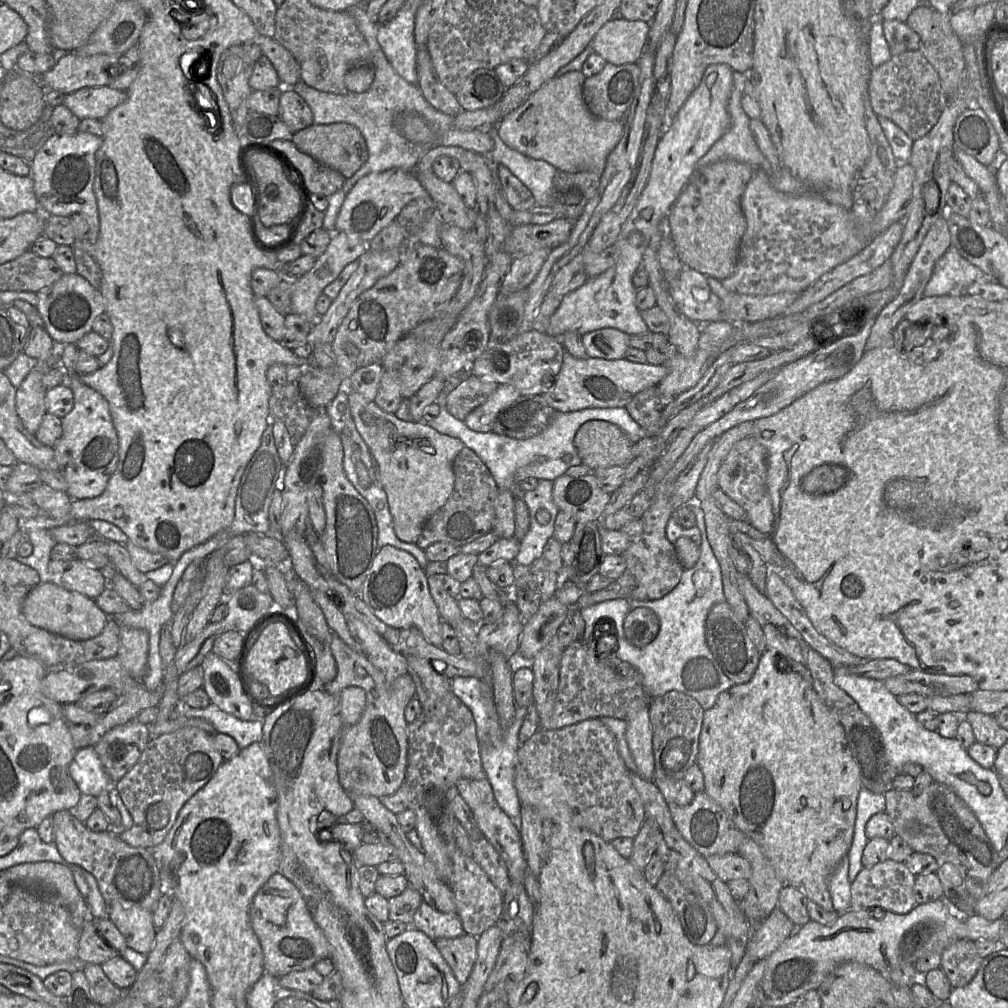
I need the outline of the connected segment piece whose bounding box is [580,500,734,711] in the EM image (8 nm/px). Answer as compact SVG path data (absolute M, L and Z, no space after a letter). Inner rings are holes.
M694 500L686 504L691 508L695 515L696 527L699 528L701 535L700 556L696 564L690 569L684 569L681 575L681 579L677 586L671 592L669 592L660 599L644 601L618 598L607 600L589 607L582 608L580 612L581 616L585 621L586 628L581 640L584 642L584 644L589 645L593 638L593 632L596 623L602 623L605 620L609 621L611 623L613 632L617 635L617 637L611 635L611 639L609 640L609 642L606 639L604 639L604 644L607 644L608 648L607 652L614 651L614 647L618 644L616 650L617 657L623 661L632 664L639 670L639 672L643 676L642 683L644 691L650 696L650 698L662 696L668 693L669 691L678 691L686 695L689 695L695 700L697 700L705 711L712 708L715 705L718 696L722 692L730 689L734 685L734 683L723 673L723 671L715 661L711 651L707 646L705 639L705 622L711 607L716 603L726 601L723 592L721 568L707 538L703 510L699 506L699 504ZM700 571L708 571L709 573L711 573L712 579L708 587L696 587L696 577L697 573ZM638 607L646 607L653 610L657 614L660 622L657 637L650 644L642 648L638 648L631 645L627 640L624 631L624 620L627 613L630 609Z

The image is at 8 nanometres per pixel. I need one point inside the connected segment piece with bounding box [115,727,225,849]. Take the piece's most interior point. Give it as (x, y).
(173, 767)

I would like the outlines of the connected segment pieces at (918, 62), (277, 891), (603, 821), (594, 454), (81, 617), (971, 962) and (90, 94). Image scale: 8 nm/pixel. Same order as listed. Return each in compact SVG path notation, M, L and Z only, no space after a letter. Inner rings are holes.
M919 49L892 55L885 63L872 68L867 91L875 114L893 121L913 141L934 127L947 102L937 71Z
M280 872L274 873L251 902L249 917L263 951L265 972L281 977L311 968L320 959L331 958L330 945L313 920L296 886Z
M598 718L559 729L539 729L517 749L515 788L522 805L535 808L554 823L588 829L611 842L618 837L635 838L645 817L641 797L631 781L631 772L621 758L615 737Z
M589 420L577 430L574 446L581 464L588 466L591 472L595 472L612 466L625 467L630 461L632 442L617 425L603 420Z
M52 582L38 583L29 591L22 604L22 613L31 625L71 640L96 637L102 632L109 618L97 606L95 599L76 591L68 591Z
M960 939L942 952L940 968L946 974L952 988L960 988L975 977L983 959L978 953L975 941Z
M105 85L81 88L67 94L63 104L80 120L86 118L102 120L126 98L127 91L120 91Z

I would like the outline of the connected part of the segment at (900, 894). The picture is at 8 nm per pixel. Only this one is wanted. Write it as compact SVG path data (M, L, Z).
M887 859L871 868L863 868L851 885L850 910L881 909L896 914L908 914L917 906L914 896L916 876L912 874L904 863Z

